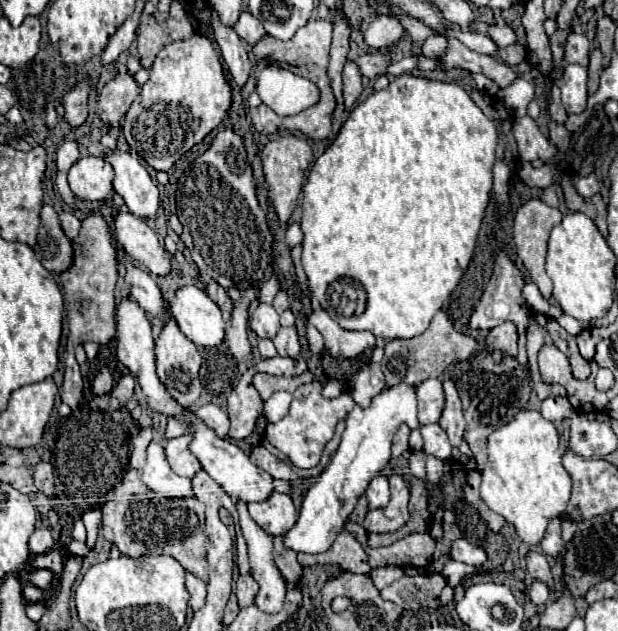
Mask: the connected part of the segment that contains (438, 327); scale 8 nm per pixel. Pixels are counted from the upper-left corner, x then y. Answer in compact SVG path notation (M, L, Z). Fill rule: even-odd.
M441 309L439 313L435 313L429 329L413 339L393 339L385 345L385 357L381 361L381 369L385 373L385 381L387 387L401 383L403 379L411 385L417 385L425 379L431 377L439 377L449 365L459 363L459 361L467 361L469 357L473 357L477 353L477 341L469 339L467 335L461 335L459 331L455 331L449 311Z

